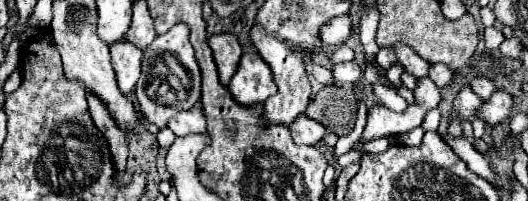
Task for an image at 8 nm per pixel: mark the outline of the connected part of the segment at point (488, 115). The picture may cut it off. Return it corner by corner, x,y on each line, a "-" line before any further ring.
494,92
478,110
476,116
484,120
486,124
494,126
500,122
506,122
512,114
512,96
506,92

